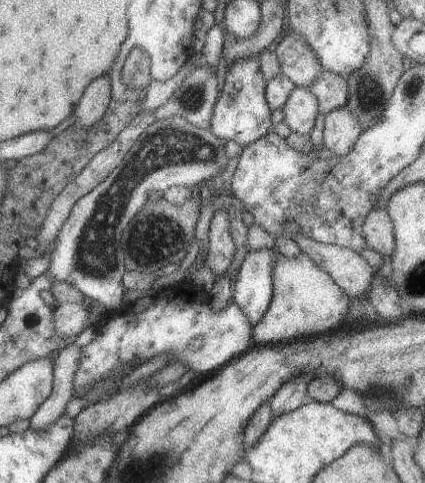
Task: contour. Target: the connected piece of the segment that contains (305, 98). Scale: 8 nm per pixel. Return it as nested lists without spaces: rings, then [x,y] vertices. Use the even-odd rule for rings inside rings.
[[[296,88],[291,92],[287,103],[282,107],[284,120],[291,132],[311,133],[315,119],[320,113],[318,99],[307,88]]]

